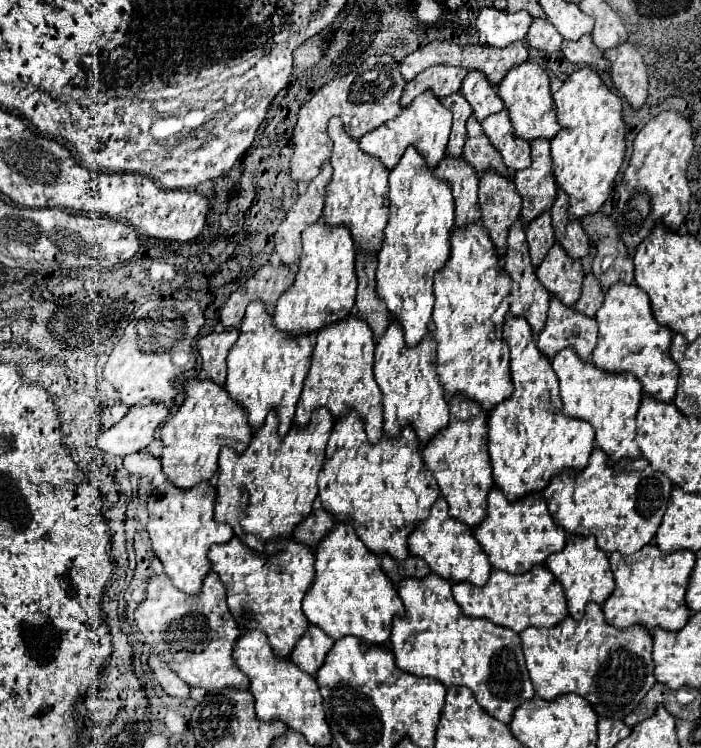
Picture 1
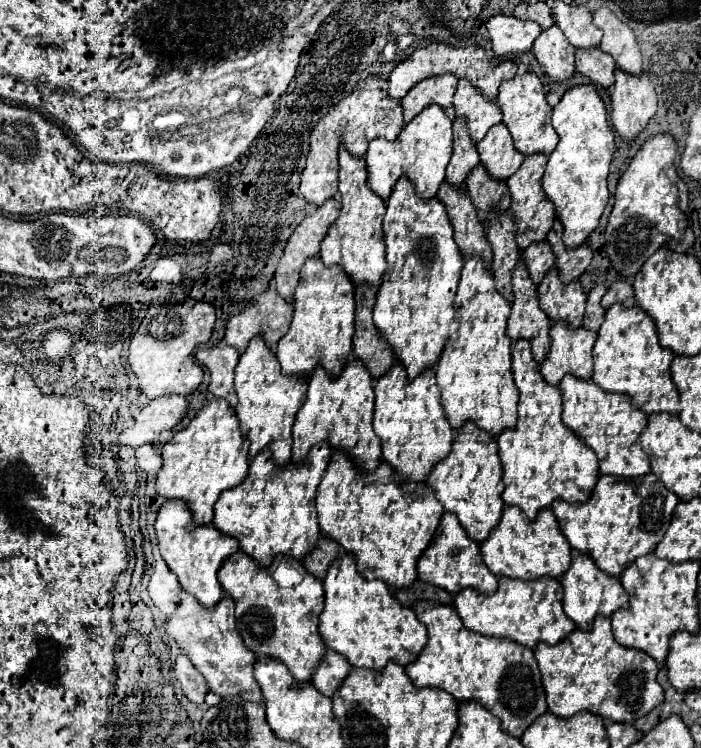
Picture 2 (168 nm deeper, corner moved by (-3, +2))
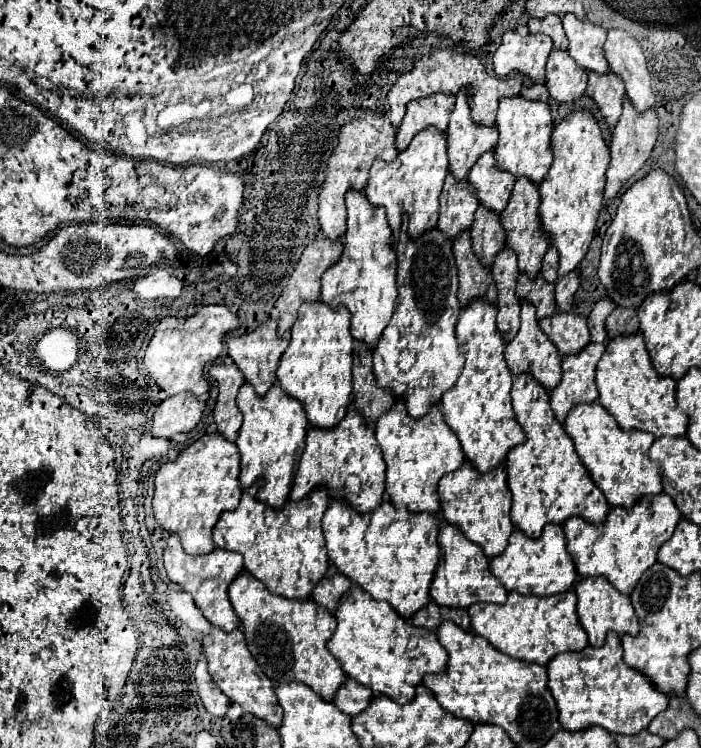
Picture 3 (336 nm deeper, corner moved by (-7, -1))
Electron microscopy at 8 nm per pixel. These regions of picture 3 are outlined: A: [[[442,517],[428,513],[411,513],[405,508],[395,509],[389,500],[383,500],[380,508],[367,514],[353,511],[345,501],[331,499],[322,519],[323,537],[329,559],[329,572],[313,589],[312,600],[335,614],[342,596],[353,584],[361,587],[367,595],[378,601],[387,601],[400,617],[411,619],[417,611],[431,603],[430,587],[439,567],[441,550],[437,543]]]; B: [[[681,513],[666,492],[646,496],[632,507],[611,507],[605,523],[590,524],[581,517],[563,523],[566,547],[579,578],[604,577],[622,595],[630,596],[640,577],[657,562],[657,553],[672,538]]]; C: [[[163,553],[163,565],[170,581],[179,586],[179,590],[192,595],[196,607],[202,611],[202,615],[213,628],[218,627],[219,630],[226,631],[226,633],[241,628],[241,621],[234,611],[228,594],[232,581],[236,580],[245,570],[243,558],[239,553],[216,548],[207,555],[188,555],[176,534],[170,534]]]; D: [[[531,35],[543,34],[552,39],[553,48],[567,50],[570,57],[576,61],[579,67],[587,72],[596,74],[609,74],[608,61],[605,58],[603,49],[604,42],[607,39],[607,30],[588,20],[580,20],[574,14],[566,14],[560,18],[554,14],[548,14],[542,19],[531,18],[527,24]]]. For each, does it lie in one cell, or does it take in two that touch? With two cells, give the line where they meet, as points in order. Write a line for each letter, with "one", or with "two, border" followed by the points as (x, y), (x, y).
A: two, border (329, 564), (332, 564), (340, 573), (345, 575), (352, 584)
B: one
C: one
D: two, border (561, 18), (560, 22), (568, 41), (567, 49)

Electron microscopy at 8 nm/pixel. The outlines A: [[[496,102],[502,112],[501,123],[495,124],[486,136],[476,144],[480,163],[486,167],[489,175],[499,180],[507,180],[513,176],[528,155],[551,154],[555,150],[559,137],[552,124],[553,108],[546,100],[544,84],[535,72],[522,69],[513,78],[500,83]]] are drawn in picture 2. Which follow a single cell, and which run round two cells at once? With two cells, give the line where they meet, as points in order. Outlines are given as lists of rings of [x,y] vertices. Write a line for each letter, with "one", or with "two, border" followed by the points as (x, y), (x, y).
A: two, border (501, 123), (507, 128), (513, 146), (525, 156)

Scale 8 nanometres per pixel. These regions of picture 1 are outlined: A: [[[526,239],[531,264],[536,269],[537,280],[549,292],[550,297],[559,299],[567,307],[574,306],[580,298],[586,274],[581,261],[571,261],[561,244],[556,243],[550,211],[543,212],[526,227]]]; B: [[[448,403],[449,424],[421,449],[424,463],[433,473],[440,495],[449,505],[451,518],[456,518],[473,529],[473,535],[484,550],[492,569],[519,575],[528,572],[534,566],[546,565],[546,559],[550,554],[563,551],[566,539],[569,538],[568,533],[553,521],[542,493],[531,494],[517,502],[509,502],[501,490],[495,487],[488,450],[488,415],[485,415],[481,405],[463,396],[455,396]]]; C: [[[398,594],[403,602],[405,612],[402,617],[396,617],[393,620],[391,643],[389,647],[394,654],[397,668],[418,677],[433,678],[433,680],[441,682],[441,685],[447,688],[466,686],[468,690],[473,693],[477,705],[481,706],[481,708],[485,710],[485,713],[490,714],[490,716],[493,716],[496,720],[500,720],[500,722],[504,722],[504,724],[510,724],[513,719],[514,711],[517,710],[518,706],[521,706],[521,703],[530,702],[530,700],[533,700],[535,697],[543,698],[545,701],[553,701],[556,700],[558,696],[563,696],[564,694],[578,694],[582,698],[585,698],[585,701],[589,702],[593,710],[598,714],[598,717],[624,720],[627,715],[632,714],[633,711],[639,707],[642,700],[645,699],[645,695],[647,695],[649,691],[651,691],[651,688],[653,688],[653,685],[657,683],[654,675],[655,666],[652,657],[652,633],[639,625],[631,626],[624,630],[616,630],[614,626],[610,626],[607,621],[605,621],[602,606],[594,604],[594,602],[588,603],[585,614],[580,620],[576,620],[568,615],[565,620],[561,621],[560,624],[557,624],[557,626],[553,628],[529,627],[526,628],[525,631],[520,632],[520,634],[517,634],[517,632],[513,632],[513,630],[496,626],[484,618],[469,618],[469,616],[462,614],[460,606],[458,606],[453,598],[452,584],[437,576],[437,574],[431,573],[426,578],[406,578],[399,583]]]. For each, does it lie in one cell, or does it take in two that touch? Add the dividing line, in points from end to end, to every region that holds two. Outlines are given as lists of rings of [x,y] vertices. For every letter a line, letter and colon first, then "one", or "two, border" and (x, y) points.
A: two, border (556, 243), (548, 250), (536, 269)
B: two, border (494, 487), (487, 495), (484, 520), (473, 529)
C: two, border (519, 634), (525, 667), (536, 696)

